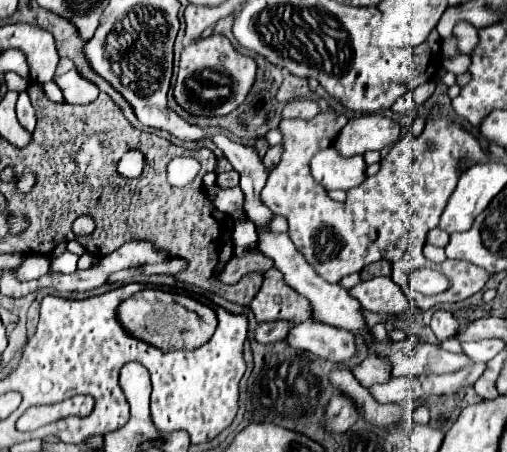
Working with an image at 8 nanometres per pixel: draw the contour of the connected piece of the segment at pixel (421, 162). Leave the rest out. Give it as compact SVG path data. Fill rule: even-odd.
M319 113L313 119L283 119L283 157L279 165L269 173L269 179L261 191L261 201L273 213L289 219L289 237L297 251L303 253L307 263L329 283L337 283L345 273L361 271L365 265L387 259L393 265L391 277L403 289L403 293L415 301L419 309L429 309L437 303L455 303L481 291L489 273L473 263L447 259L441 265L431 263L421 253L425 235L437 227L439 215L453 193L461 171L459 161L487 163L489 157L481 149L477 137L463 131L457 123L447 118L433 118L426 123L419 137L405 135L385 159L381 159L381 171L369 177L359 187L347 191L343 203L333 201L325 187L321 187L311 171L309 159L323 147L331 147L343 127L341 113ZM421 267L441 271L449 279L449 289L439 297L427 297L409 287L409 273Z

